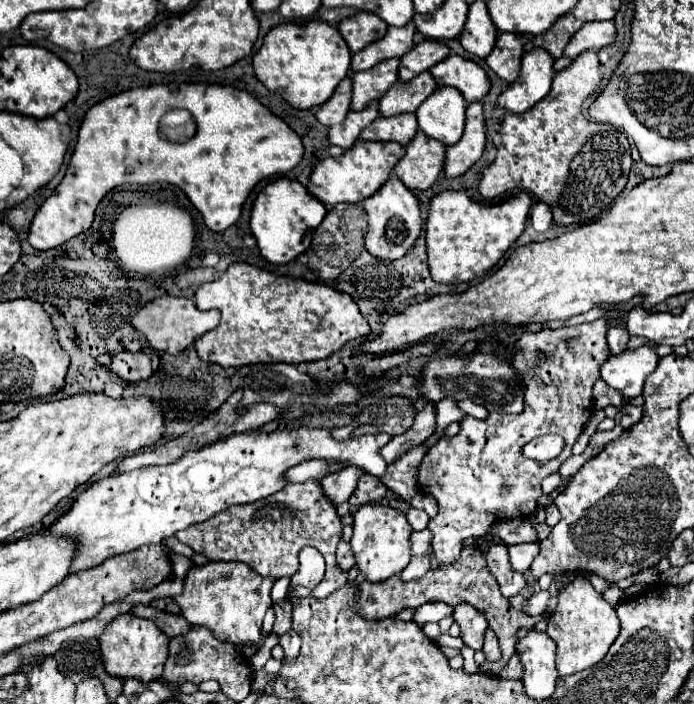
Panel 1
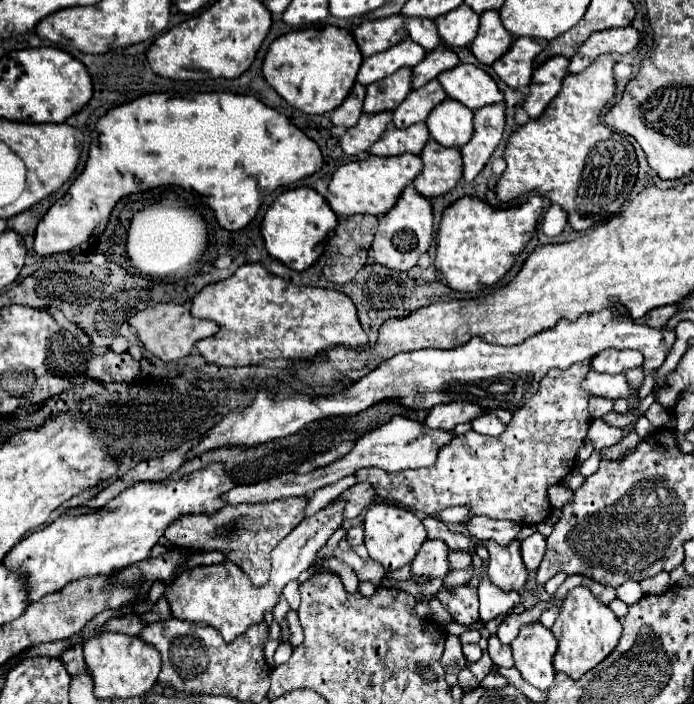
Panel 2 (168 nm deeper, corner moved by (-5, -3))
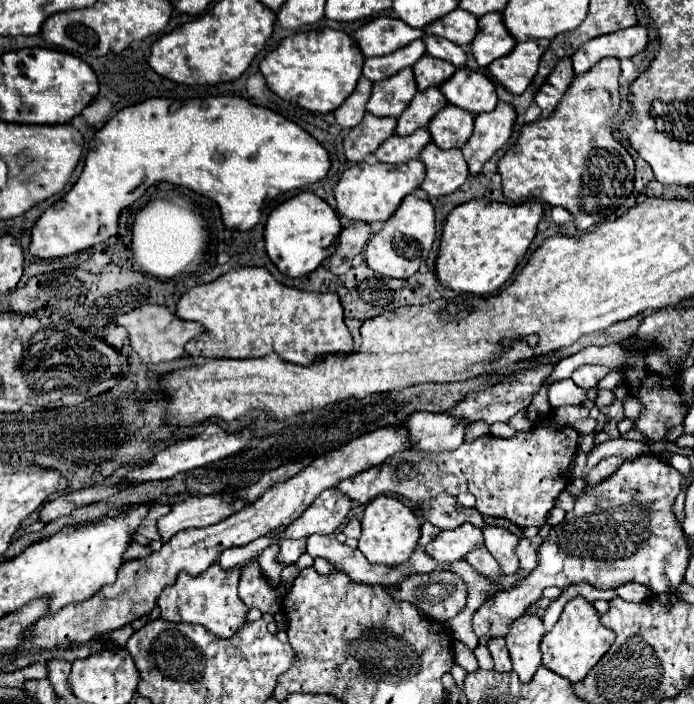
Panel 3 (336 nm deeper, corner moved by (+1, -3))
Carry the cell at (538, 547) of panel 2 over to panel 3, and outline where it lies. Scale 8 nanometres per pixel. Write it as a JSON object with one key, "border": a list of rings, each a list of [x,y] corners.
{"border":[[[534,536],[534,538],[522,538],[516,546],[516,556],[520,560],[520,568],[522,570],[534,570],[536,568],[536,550],[538,546],[542,544],[542,538],[540,536]]]}

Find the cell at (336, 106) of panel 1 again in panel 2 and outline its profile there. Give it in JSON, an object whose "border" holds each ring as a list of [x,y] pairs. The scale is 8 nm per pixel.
{"border":[[[356,82],[350,96],[342,102],[342,106],[338,106],[334,112],[332,112],[332,122],[336,126],[344,126],[344,128],[350,128],[358,122],[360,114],[362,114],[362,104],[364,104],[364,96],[366,96],[366,86]]]}

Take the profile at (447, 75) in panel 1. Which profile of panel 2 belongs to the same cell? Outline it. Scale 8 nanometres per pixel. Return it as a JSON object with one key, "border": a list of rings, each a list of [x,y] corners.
{"border":[[[458,64],[456,68],[440,74],[438,82],[452,100],[462,102],[470,110],[480,110],[504,100],[492,76],[474,64]]]}

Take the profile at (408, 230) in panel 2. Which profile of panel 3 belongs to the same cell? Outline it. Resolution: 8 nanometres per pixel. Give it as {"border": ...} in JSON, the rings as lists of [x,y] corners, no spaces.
{"border":[[[416,194],[406,196],[402,204],[398,206],[398,212],[390,216],[390,220],[384,222],[382,230],[372,236],[372,240],[366,246],[366,262],[368,266],[384,276],[392,278],[410,278],[418,272],[418,266],[428,258],[428,252],[432,248],[436,236],[436,224],[434,224],[434,208],[428,200],[418,198]]]}

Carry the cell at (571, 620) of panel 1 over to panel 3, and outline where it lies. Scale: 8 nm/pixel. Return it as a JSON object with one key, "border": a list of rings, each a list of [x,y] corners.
{"border":[[[576,596],[564,606],[560,620],[554,624],[554,628],[546,632],[546,636],[542,638],[540,644],[542,664],[570,682],[580,682],[594,668],[594,664],[606,654],[614,638],[616,638],[614,632],[602,626],[600,614],[592,606],[592,602],[588,602],[582,596]]]}

